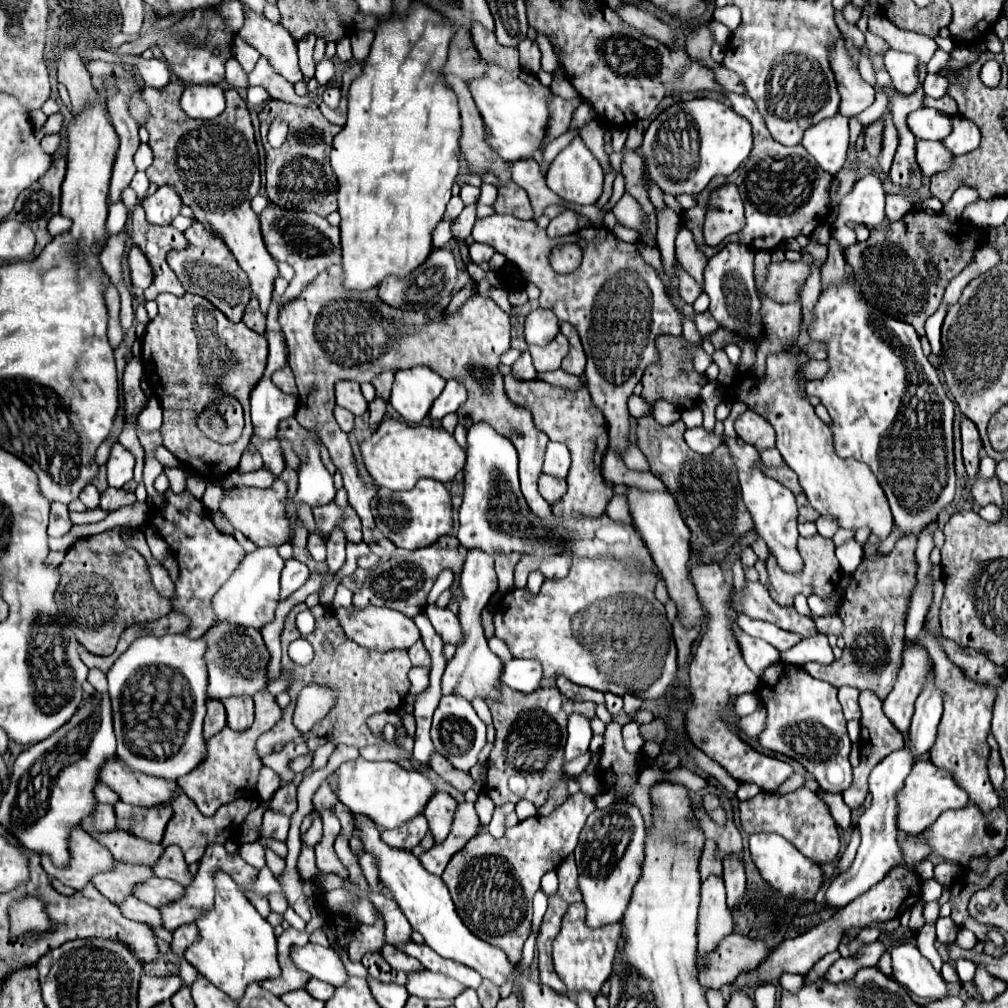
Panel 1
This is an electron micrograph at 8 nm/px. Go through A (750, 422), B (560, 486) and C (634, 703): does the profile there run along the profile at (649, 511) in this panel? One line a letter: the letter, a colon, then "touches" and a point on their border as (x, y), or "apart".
A: apart
B: apart
C: apart

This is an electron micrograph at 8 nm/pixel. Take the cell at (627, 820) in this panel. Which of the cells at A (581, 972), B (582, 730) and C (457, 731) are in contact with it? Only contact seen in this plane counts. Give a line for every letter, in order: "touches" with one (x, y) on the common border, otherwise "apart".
A: touches (597, 926)
B: apart
C: apart

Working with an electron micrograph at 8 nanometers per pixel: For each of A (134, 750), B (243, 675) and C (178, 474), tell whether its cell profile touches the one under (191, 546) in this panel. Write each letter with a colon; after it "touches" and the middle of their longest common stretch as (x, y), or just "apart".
A: touches (190, 638)
B: touches (207, 628)
C: touches (175, 492)

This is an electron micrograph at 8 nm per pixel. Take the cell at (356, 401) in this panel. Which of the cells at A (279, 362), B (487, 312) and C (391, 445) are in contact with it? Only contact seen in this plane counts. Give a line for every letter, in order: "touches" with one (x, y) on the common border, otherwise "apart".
A: apart
B: touches (341, 380)
C: apart

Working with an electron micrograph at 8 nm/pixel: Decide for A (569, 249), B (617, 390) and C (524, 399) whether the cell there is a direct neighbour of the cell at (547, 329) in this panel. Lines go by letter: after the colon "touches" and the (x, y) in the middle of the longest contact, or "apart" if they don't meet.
A: apart
B: touches (550, 310)
C: apart

